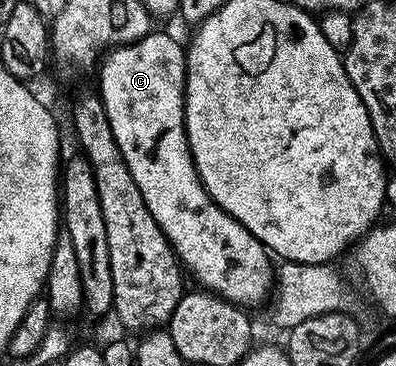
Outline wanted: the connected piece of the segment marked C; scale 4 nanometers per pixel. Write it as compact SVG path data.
M155 29L136 43L124 43L110 48L98 64L98 71L97 94L105 105L109 129L113 129L117 149L121 149L125 165L129 165L129 173L133 173L133 181L137 181L137 189L141 189L141 197L145 197L149 213L153 213L153 221L157 221L161 233L165 233L165 237L171 242L171 248L174 249L182 270L190 278L192 275L202 290L220 295L231 303L238 303L244 309L252 309L251 307L266 299L268 302L277 283L277 271L273 263L271 267L272 256L263 243L257 241L257 237L253 237L253 233L249 233L245 225L241 225L241 221L225 213L225 209L221 209L221 205L213 201L191 156L183 104L183 86L187 76L187 52L184 44L179 44L173 36Z

